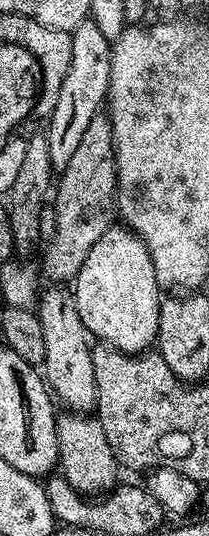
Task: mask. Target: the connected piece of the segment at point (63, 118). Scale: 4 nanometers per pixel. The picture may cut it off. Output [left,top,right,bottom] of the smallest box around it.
[43,17,112,172]

